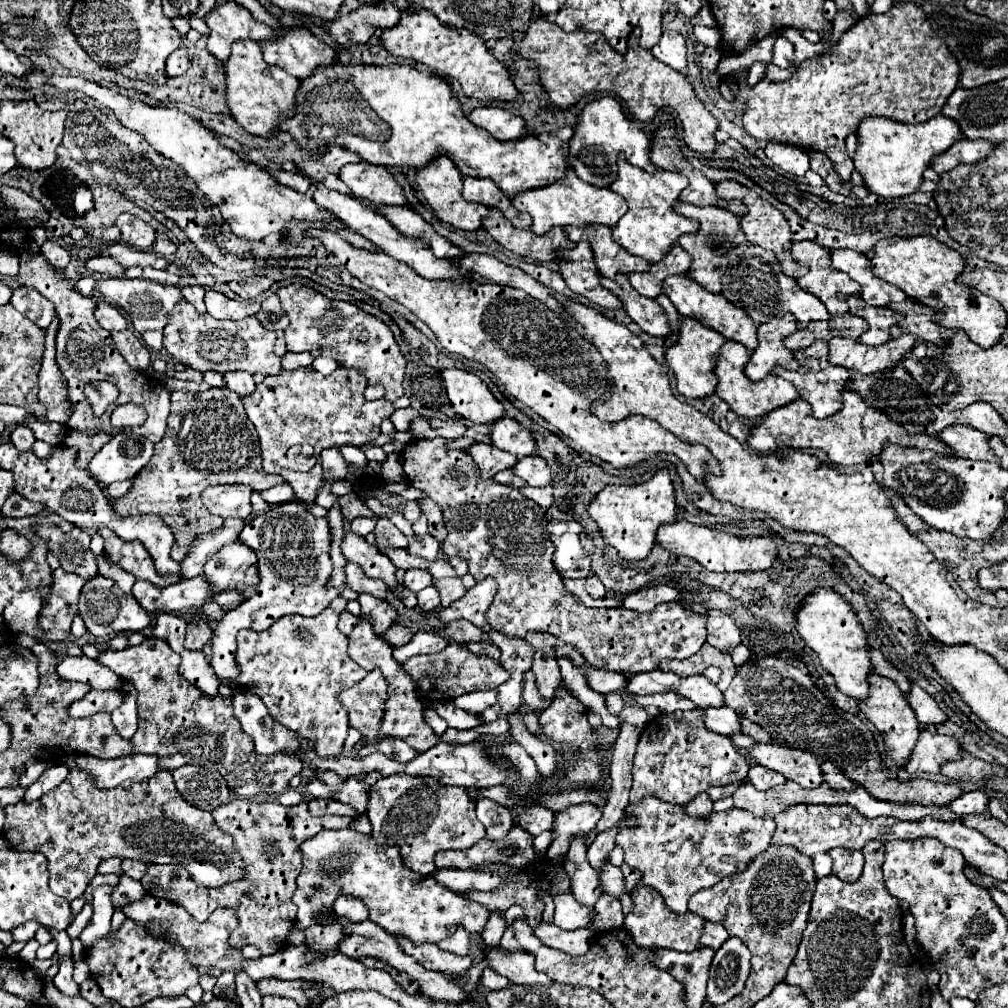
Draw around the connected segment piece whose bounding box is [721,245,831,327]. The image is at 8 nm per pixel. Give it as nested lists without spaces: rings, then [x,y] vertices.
[[[749,245],[745,249],[745,253],[741,255],[737,265],[731,265],[725,269],[723,277],[721,277],[721,285],[723,285],[723,297],[727,301],[731,301],[733,305],[741,307],[747,311],[747,315],[757,323],[767,323],[769,319],[775,319],[777,315],[783,313],[793,313],[799,327],[807,327],[809,321],[819,321],[819,319],[829,319],[831,315],[827,313],[825,305],[811,293],[803,291],[795,279],[787,277],[781,267],[777,257],[773,255],[773,251],[767,251],[759,245]]]

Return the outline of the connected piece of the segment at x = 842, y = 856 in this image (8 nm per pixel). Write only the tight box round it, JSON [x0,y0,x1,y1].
[829,849,864,881]

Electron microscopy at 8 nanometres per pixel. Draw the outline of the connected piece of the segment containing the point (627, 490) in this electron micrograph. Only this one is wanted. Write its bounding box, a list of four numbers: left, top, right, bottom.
[589,469,675,561]

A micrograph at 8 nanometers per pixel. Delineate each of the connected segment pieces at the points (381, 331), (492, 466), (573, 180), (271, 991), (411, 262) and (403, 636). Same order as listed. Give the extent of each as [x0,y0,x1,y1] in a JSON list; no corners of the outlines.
[[277,285,405,401],[465,443,517,479],[511,167,627,235],[257,979,305,1007],[265,167,467,279],[385,623,413,647]]

